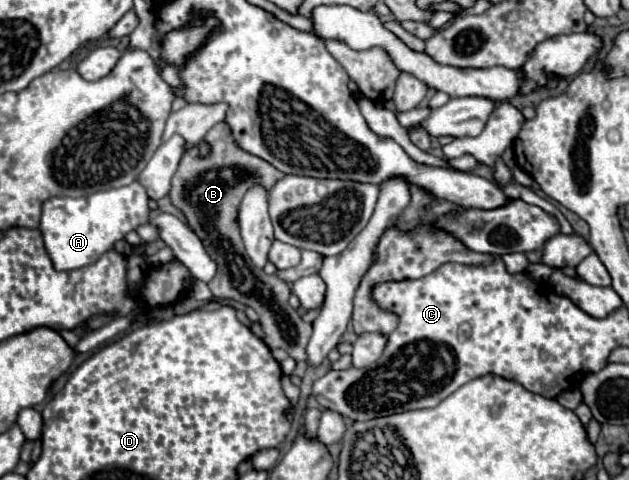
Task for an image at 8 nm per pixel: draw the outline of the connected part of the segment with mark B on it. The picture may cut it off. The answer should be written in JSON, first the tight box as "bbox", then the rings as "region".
{"bbox":[170,121,312,361],"region":[[[224,121],[216,123],[204,139],[212,143],[212,155],[208,159],[200,159],[196,149],[184,155],[176,175],[172,177],[170,199],[184,213],[190,229],[204,241],[204,247],[218,263],[218,275],[216,279],[212,279],[212,283],[208,283],[208,287],[216,299],[232,299],[236,303],[252,307],[260,317],[260,325],[266,333],[264,343],[270,349],[280,347],[292,359],[306,361],[306,345],[312,335],[312,325],[304,323],[300,313],[288,305],[290,285],[276,275],[266,275],[248,259],[236,223],[238,205],[244,197],[244,191],[252,183],[264,183],[264,187],[270,189],[272,183],[284,177],[284,173],[276,171],[276,167],[272,167],[268,161],[240,149],[232,137],[228,123]]]}

